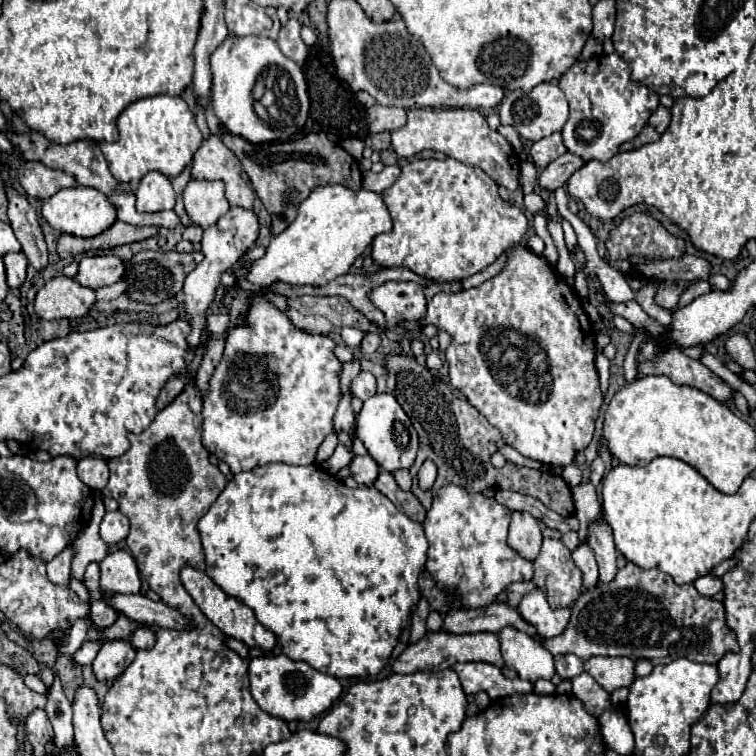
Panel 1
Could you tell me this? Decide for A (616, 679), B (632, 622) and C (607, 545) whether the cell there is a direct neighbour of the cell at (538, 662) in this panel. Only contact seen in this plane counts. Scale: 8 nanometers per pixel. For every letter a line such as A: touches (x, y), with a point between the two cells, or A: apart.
A: apart
B: touches (547, 649)
C: apart

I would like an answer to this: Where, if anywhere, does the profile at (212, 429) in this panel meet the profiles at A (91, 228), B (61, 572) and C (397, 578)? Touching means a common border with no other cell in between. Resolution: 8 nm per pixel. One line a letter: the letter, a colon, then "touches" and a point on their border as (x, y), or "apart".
A: apart
B: apart
C: touches (275, 462)

